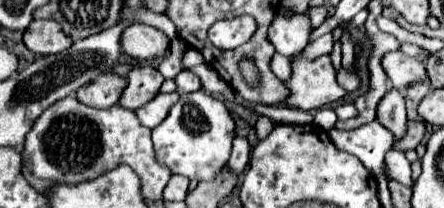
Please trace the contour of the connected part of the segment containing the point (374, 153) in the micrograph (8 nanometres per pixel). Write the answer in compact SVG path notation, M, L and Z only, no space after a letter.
M376 119L354 131L330 129L328 135L340 151L356 155L372 175L382 173L382 159L386 151L394 145L394 137L390 135L390 131L386 131L386 127L382 127Z

